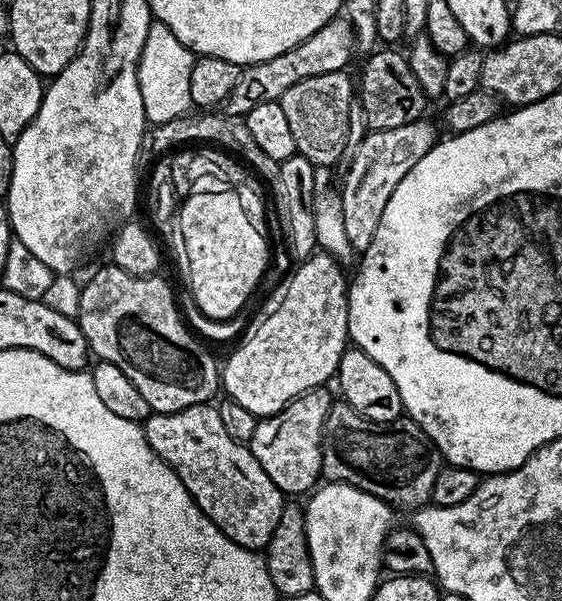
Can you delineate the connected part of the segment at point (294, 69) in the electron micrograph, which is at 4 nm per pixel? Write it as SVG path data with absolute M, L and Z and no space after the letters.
M337 17L322 25L306 41L294 45L294 49L286 49L286 53L278 53L278 57L270 57L270 61L262 61L245 66L238 77L238 85L230 93L222 107L227 114L248 114L254 105L259 103L274 103L290 89L290 85L298 85L298 81L306 81L306 77L318 77L322 73L343 71L352 59L352 50L357 50L356 31L347 18Z

